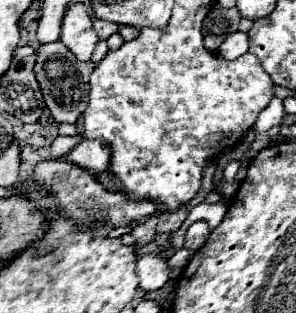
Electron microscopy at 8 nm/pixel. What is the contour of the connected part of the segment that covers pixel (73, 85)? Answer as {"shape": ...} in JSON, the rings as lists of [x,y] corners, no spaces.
{"shape":[[[56,41],[56,43],[44,43],[36,49],[36,81],[40,85],[40,89],[44,91],[44,103],[48,105],[52,117],[60,123],[76,123],[78,115],[84,113],[86,105],[88,105],[88,79],[90,73],[94,71],[94,63],[92,61],[78,61],[76,55],[72,55],[72,51],[68,51],[68,47],[64,47],[64,43]]]}

